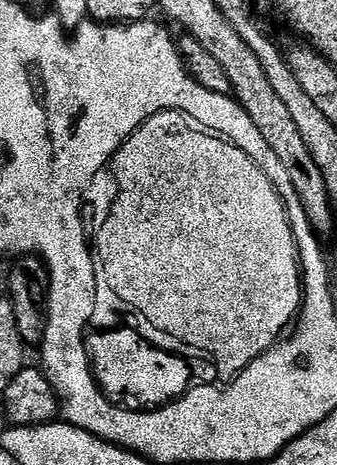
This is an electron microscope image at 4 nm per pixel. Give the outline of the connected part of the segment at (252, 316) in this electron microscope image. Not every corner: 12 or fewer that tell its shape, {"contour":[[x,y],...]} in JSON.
{"contour":[[162,110],[118,154],[102,260],[223,390],[302,309],[243,150]]}

